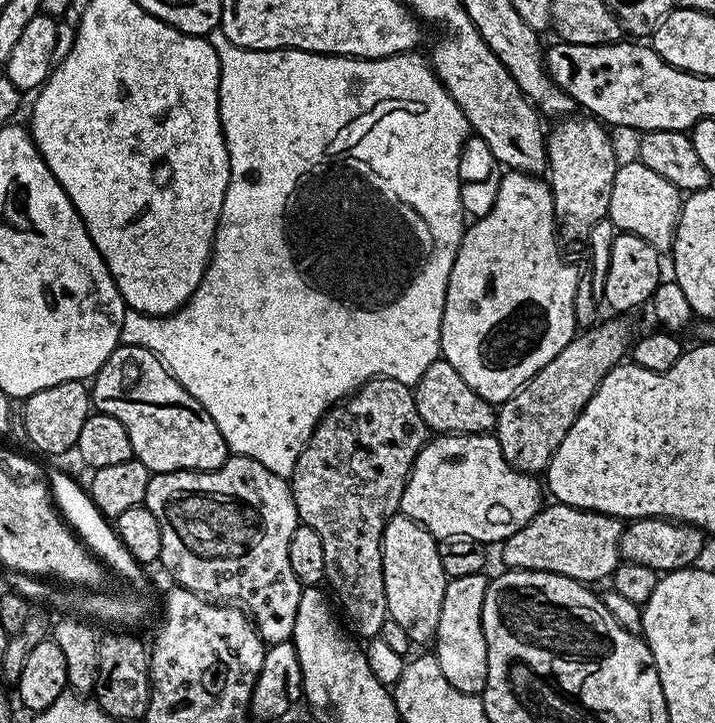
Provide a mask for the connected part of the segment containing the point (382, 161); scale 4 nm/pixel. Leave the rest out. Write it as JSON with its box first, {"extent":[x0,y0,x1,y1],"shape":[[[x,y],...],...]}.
{"extent":[120,30,470,478],"shape":[[[219,30],[208,33],[206,38],[216,48],[220,63],[220,125],[224,131],[224,140],[228,143],[228,161],[230,162],[230,182],[226,190],[226,198],[222,202],[220,221],[216,227],[216,242],[212,250],[212,258],[208,261],[208,269],[204,271],[202,282],[196,287],[192,297],[171,316],[147,316],[144,312],[125,311],[120,331],[120,344],[142,346],[153,352],[164,363],[164,367],[172,373],[173,378],[204,407],[206,414],[210,414],[210,418],[214,418],[214,426],[218,426],[222,438],[228,443],[229,453],[254,458],[254,462],[262,462],[262,466],[266,466],[266,470],[274,470],[274,474],[288,478],[291,477],[302,450],[312,437],[312,431],[329,408],[335,408],[337,404],[364,385],[367,380],[375,380],[378,376],[385,376],[391,380],[414,386],[422,378],[422,374],[426,374],[426,369],[435,360],[441,359],[440,327],[446,302],[446,290],[450,282],[450,270],[454,266],[454,258],[458,254],[458,246],[462,242],[466,227],[466,213],[460,201],[458,162],[464,141],[470,135],[470,129],[468,119],[462,114],[462,110],[454,102],[451,94],[444,89],[444,84],[433,72],[431,63],[425,57],[423,60],[422,57],[416,56],[420,54],[387,56],[381,60],[357,60],[355,56],[322,56],[319,52],[303,52],[297,48],[275,48],[274,50],[239,48],[234,42],[230,42],[230,38],[226,38],[224,32]]]}

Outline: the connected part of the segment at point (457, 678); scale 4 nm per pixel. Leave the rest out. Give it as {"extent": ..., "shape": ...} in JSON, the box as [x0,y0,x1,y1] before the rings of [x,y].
{"extent":[434,572,489,696],"shape":[[[484,572],[466,574],[466,578],[451,578],[442,594],[442,614],[434,637],[434,655],[446,682],[467,696],[480,696],[486,686],[488,651],[486,634],[482,630],[482,602],[486,598],[489,577]]]}

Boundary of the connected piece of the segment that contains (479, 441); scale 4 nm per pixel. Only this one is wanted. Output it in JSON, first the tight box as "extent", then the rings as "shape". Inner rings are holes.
{"extent":[400,434,542,546],"shape":[[[440,434],[435,438],[429,439],[424,448],[418,454],[418,458],[412,467],[412,473],[408,476],[408,484],[404,488],[402,494],[402,502],[400,503],[400,512],[405,516],[409,516],[414,522],[421,524],[431,536],[440,540],[446,538],[454,538],[455,536],[465,536],[466,538],[474,538],[480,540],[485,546],[499,545],[505,540],[509,540],[514,534],[518,534],[518,530],[522,530],[522,526],[526,526],[526,522],[530,522],[530,518],[534,518],[540,513],[542,501],[540,501],[540,488],[542,492],[542,484],[540,484],[535,475],[518,472],[515,468],[510,467],[506,462],[506,458],[500,449],[500,443],[496,441],[495,435],[481,434],[478,436],[454,436],[451,434]]]}

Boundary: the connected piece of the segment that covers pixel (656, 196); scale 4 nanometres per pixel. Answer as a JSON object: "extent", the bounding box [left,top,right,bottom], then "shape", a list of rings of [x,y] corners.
{"extent":[608,162,682,254],"shape":[[[639,162],[621,163],[614,174],[614,186],[610,190],[610,210],[608,219],[616,230],[629,232],[654,246],[664,254],[671,249],[676,240],[676,227],[680,221],[682,193],[662,174],[654,174],[650,166]]]}

